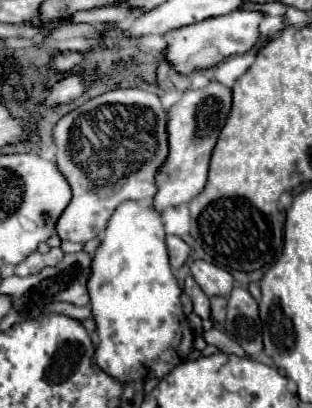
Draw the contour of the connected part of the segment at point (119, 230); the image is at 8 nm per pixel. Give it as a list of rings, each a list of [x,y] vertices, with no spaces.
[[[124,201],[110,217],[102,243],[98,251],[92,255],[92,275],[88,279],[88,291],[90,291],[90,307],[94,311],[94,319],[98,325],[96,335],[102,337],[102,341],[96,343],[94,363],[100,369],[104,369],[108,375],[124,383],[142,381],[150,377],[162,379],[178,363],[182,363],[192,351],[194,333],[188,327],[188,321],[182,313],[180,287],[168,263],[164,237],[166,233],[162,217],[156,209],[152,209],[150,203]]]

